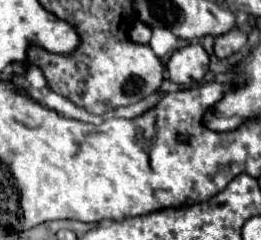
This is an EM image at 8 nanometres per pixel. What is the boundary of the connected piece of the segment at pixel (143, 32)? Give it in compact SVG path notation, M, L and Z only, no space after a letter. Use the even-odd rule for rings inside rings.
M138 21L138 23L134 25L132 33L130 33L132 41L134 41L134 43L142 43L142 45L146 45L146 43L150 41L150 35L152 35L152 29L150 29L146 23L142 23L142 21Z

